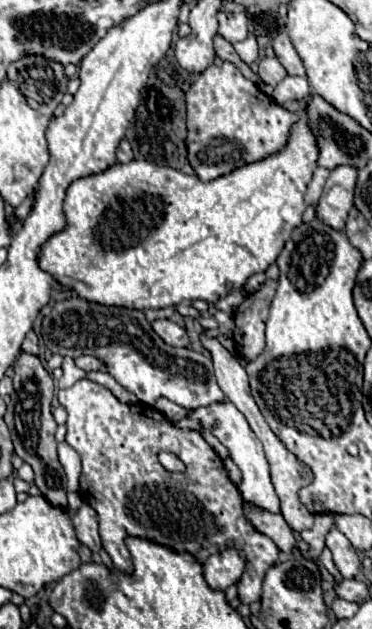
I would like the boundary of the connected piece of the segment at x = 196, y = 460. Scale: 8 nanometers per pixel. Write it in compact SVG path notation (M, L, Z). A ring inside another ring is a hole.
M81 379L73 387L61 389L57 393L57 399L67 411L65 441L79 453L83 463L79 495L85 503L89 503L97 511L103 549L109 553L111 561L121 573L125 575L133 573L131 555L125 545L127 537L141 537L157 545L163 545L167 549L173 549L177 553L191 553L195 559L207 559L215 551L235 547L239 549L239 555L245 559L245 571L237 581L239 601L249 605L261 599L261 583L263 583L265 571L279 559L279 549L267 535L261 535L245 519L243 497L239 489L227 477L221 457L201 437L199 431L179 429L161 411L157 411L151 405L121 403L107 387L101 387L89 379ZM161 451L175 453L185 463L185 471L183 473L167 471L157 459Z

